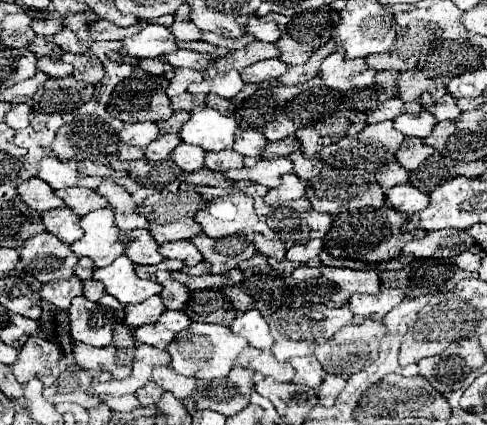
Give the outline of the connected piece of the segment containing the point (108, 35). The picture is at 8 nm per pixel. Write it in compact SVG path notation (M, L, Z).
M98 20L96 24L88 26L88 34L92 36L92 40L120 40L120 38L134 34L138 28L142 30L144 24L136 24L136 26L130 26L130 28L118 28L118 26L112 26L106 20Z

